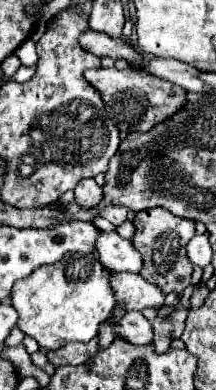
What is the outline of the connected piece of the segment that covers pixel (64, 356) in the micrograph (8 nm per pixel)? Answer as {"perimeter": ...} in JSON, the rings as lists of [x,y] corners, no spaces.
{"perimeter":[[[93,338],[91,342],[75,342],[75,344],[65,344],[61,346],[59,350],[53,350],[53,352],[45,352],[47,360],[53,364],[53,366],[63,366],[63,364],[71,364],[71,366],[77,366],[77,364],[83,364],[87,362],[89,358],[93,358],[95,354],[99,352],[99,340]]]}

